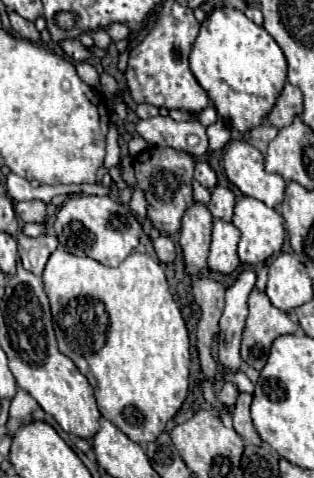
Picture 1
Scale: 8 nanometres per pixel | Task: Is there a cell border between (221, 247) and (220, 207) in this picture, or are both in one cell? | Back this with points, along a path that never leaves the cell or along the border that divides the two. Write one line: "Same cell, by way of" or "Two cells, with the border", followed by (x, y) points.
Two cells, with the border (213, 219), (221, 218), (221, 221), (232, 221)

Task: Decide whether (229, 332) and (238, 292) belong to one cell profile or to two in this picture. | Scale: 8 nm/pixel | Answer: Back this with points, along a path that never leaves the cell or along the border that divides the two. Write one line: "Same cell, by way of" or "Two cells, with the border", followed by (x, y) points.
Same cell, by way of (241, 314)

